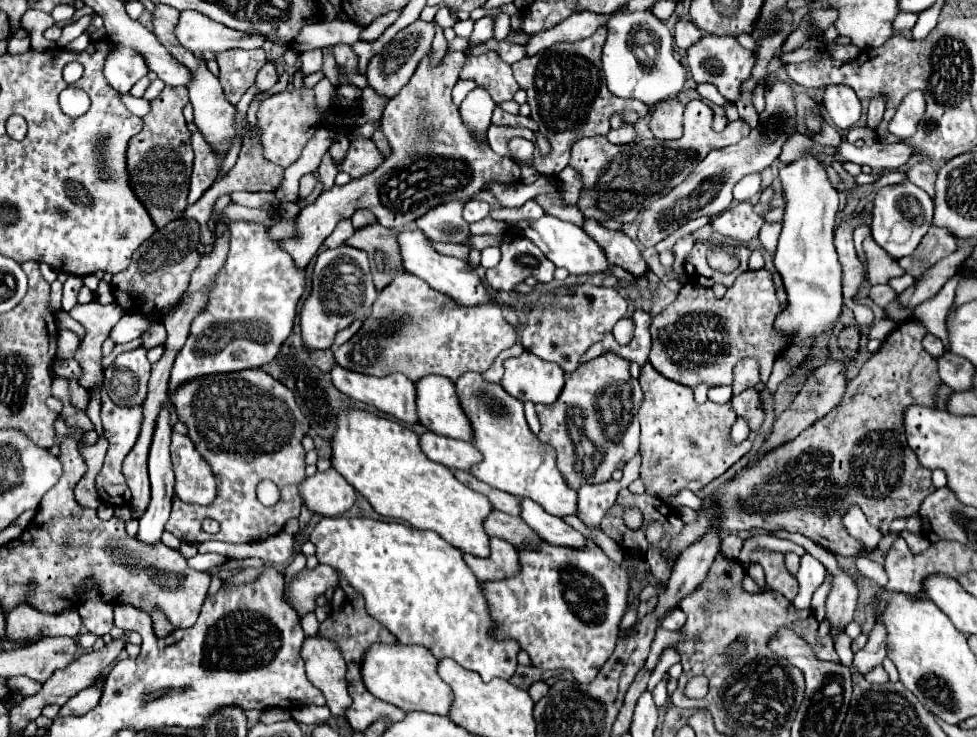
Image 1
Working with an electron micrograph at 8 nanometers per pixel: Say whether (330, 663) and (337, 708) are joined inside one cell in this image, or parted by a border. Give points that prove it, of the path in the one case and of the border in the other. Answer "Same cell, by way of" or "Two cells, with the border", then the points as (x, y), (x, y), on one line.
Same cell, by way of (334, 686)

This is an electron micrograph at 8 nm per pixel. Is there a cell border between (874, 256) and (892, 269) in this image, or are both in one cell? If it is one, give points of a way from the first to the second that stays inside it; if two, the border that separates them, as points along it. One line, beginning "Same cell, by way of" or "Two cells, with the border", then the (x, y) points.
Same cell, by way of (883, 264)

